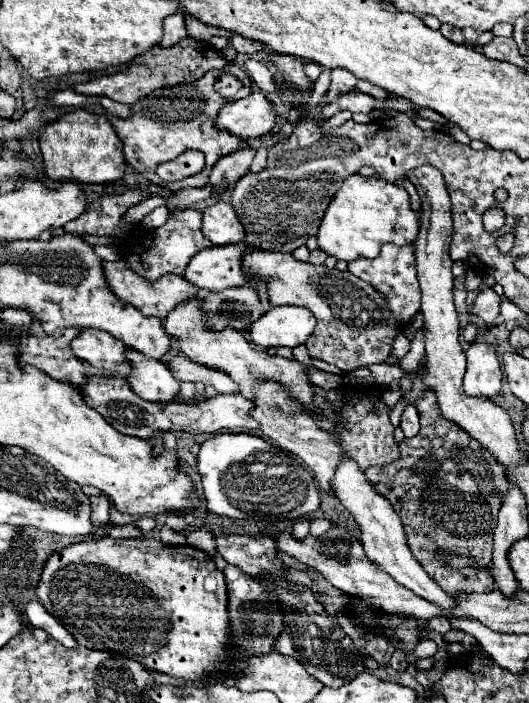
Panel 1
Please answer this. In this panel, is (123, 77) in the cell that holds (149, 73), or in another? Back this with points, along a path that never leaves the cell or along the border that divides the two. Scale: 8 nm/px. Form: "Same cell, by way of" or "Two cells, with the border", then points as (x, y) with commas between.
Same cell, by way of (134, 72)

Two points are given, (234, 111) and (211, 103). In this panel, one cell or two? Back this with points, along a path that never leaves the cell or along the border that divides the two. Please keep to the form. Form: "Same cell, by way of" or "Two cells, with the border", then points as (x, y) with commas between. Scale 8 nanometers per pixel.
Two cells, with the border (241, 138), (234, 136), (234, 134), (227, 130), (219, 129), (216, 126), (216, 118), (220, 110), (228, 102), (241, 100), (249, 96), (253, 91)

